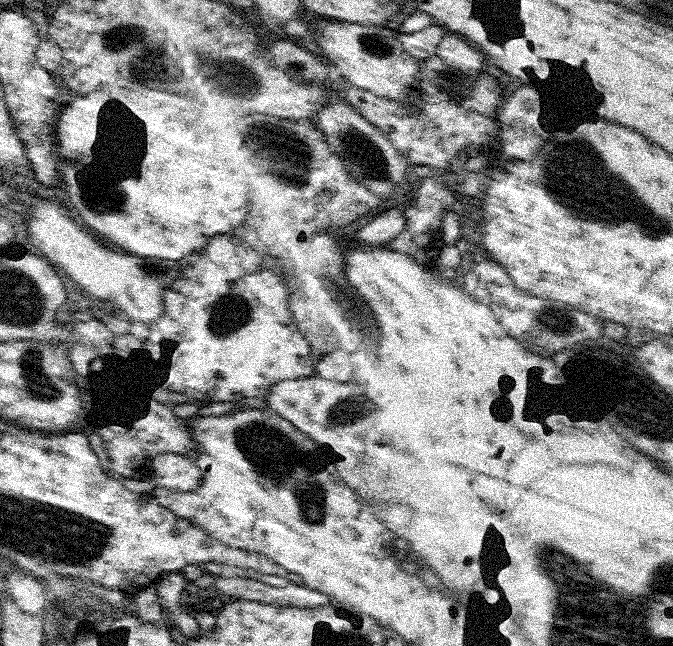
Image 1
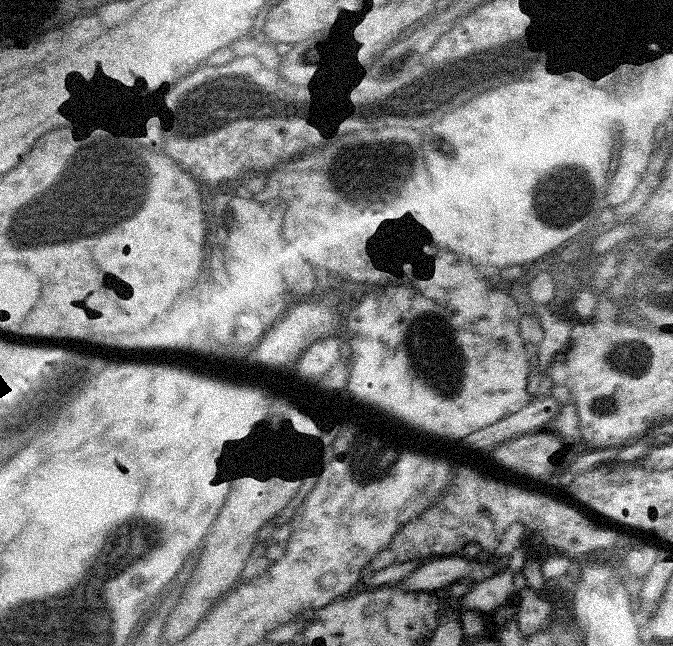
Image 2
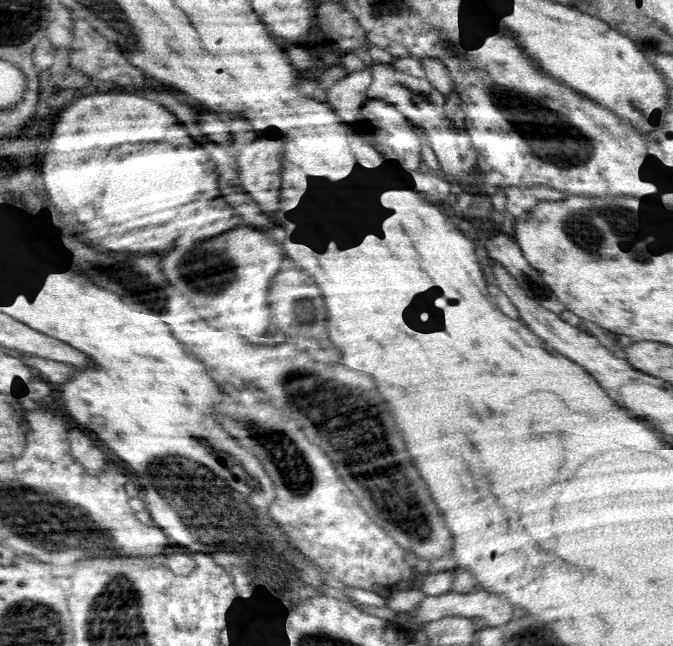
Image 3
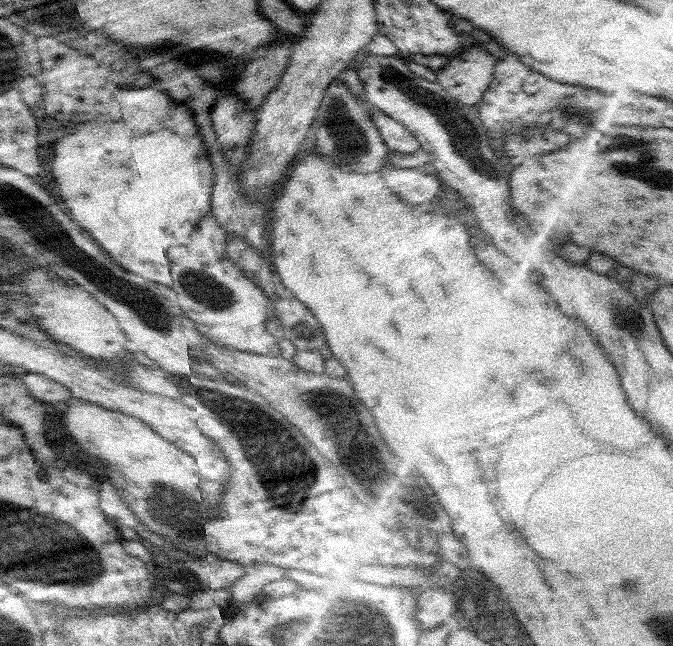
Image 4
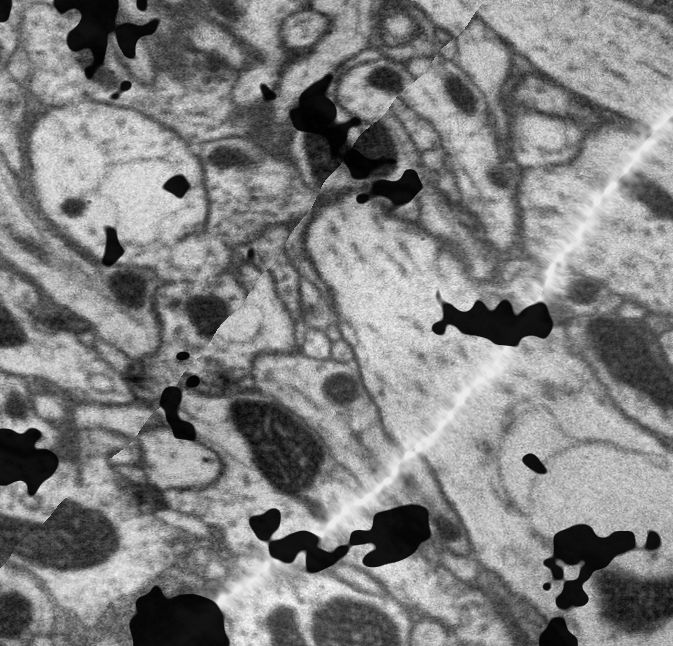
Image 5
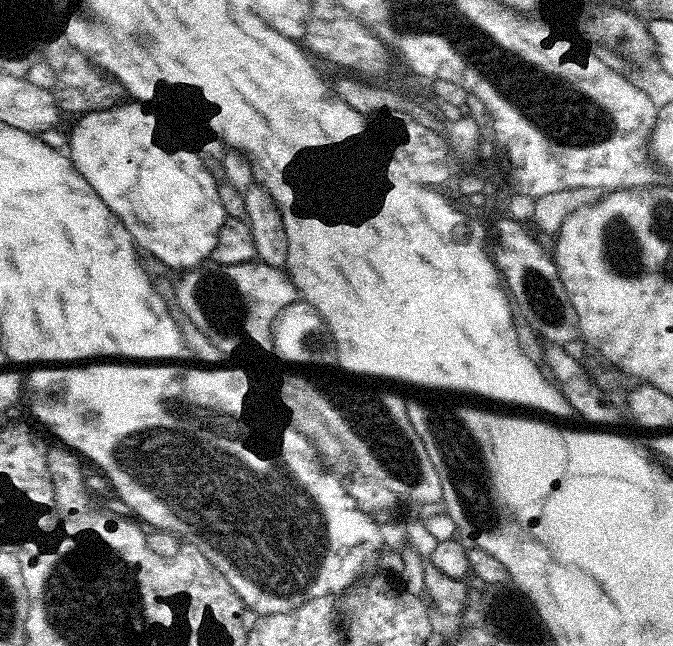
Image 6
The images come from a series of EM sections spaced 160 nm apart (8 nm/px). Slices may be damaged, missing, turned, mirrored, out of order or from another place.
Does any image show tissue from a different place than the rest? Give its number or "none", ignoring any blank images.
none

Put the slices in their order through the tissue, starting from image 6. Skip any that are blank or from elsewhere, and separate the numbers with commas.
6, 3, 4, 5, 1, 2

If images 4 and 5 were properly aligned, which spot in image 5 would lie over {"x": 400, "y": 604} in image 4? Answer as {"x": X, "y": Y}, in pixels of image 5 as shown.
{"x": 412, "y": 618}

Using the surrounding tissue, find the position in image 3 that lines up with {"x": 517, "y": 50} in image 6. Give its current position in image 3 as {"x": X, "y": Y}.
{"x": 489, "y": 49}

